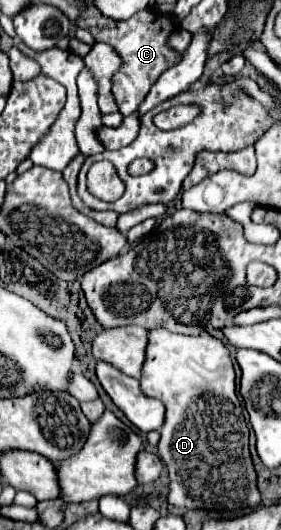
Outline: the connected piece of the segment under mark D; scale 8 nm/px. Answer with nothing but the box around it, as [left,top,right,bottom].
[140,328,260,510]

